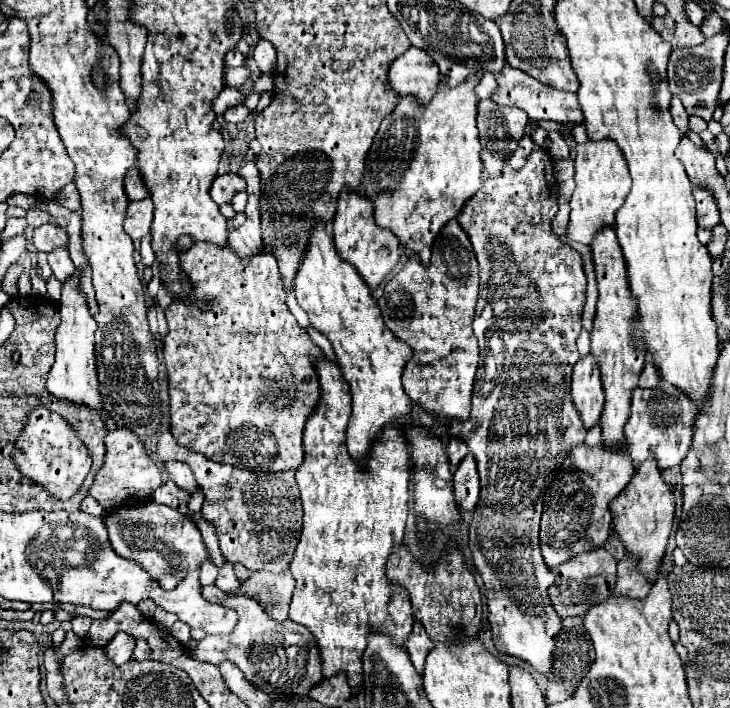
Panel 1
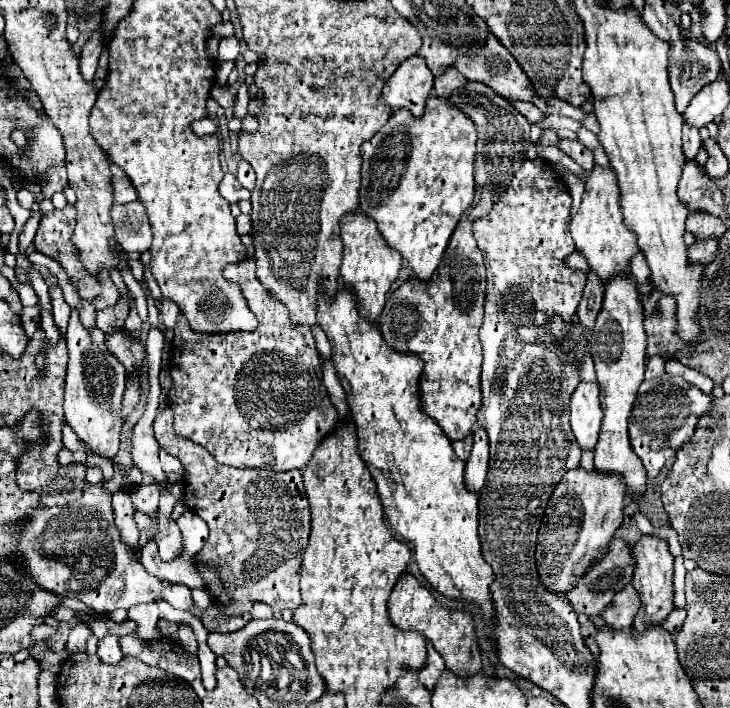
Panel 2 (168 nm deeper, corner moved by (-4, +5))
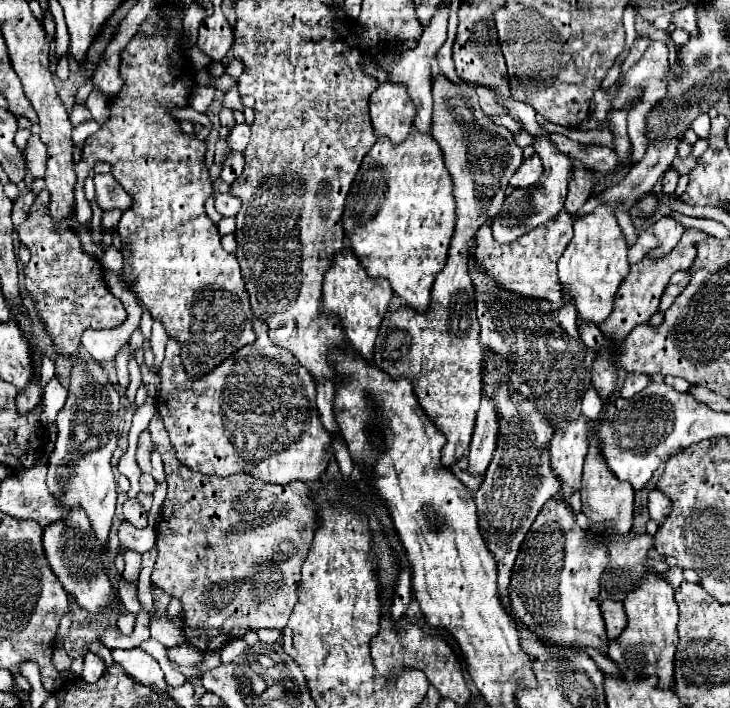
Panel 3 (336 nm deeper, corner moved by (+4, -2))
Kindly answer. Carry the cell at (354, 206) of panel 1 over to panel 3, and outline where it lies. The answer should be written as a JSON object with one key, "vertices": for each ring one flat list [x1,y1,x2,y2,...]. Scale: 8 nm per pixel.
{"vertices":[[344,249,332,259,332,267,324,277,324,307,330,315,338,317,342,323,342,329,348,337,348,343,358,351,360,357,364,357,368,363,374,355,374,341,378,335,378,329,382,325,382,319,388,313,388,305,392,299,392,289,386,279,370,279,366,271,362,271,358,257,352,255,350,249]]}

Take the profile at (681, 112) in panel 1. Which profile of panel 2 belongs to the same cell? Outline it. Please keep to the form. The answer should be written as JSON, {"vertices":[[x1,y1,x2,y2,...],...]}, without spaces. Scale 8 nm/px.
{"vertices":[[684,124,684,130,682,130,682,148,684,148,684,156,686,160,694,158,700,150,700,134,698,134,698,128,694,128,692,124]]}

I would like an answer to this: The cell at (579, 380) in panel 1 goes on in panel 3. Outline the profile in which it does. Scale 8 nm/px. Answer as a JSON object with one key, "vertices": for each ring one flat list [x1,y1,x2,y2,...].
{"vertices":[[580,417,566,431,556,433,550,441,550,469,554,477,562,483,560,499,566,501,574,491,580,489,582,465,588,453,586,437,586,417]]}

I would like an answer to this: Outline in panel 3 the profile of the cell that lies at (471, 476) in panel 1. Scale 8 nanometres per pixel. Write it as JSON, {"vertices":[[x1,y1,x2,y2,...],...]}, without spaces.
{"vertices":[[482,397,472,443,470,443,470,453,468,453,470,473,478,475,488,469,496,449,498,433,500,433,500,415,498,415,496,403,490,397]]}

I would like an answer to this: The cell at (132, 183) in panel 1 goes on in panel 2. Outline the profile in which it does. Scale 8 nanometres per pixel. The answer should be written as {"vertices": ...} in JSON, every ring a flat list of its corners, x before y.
{"vertices":[[112,164,112,176,114,176,114,180,112,180,112,184,114,184,114,204,134,202,138,198,138,192,132,186,126,172,118,164]]}

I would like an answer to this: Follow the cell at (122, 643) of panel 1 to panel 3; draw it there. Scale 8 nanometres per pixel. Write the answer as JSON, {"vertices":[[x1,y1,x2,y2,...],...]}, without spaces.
{"vertices":[[86,653,86,655,84,655,82,679,84,679,86,683,98,681,98,679,104,675,104,671,106,671,106,665,104,665,104,661,102,661,98,655,94,655,94,653]]}

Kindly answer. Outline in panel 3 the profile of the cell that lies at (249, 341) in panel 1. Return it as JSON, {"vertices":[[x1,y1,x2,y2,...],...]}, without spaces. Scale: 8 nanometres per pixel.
{"vertices":[[254,319,254,331,258,339,256,343,246,345,246,357,238,351,212,373,194,381,182,371,178,341,168,341,166,359,160,369,162,385,156,397,156,407,170,435,176,457,182,465,202,475,228,477,234,473,248,473,276,485,286,485,290,481,318,481,334,451,332,439,318,417,314,379,310,379,310,373,294,359,294,355,290,355,290,351,270,343,268,325,262,319]]}

